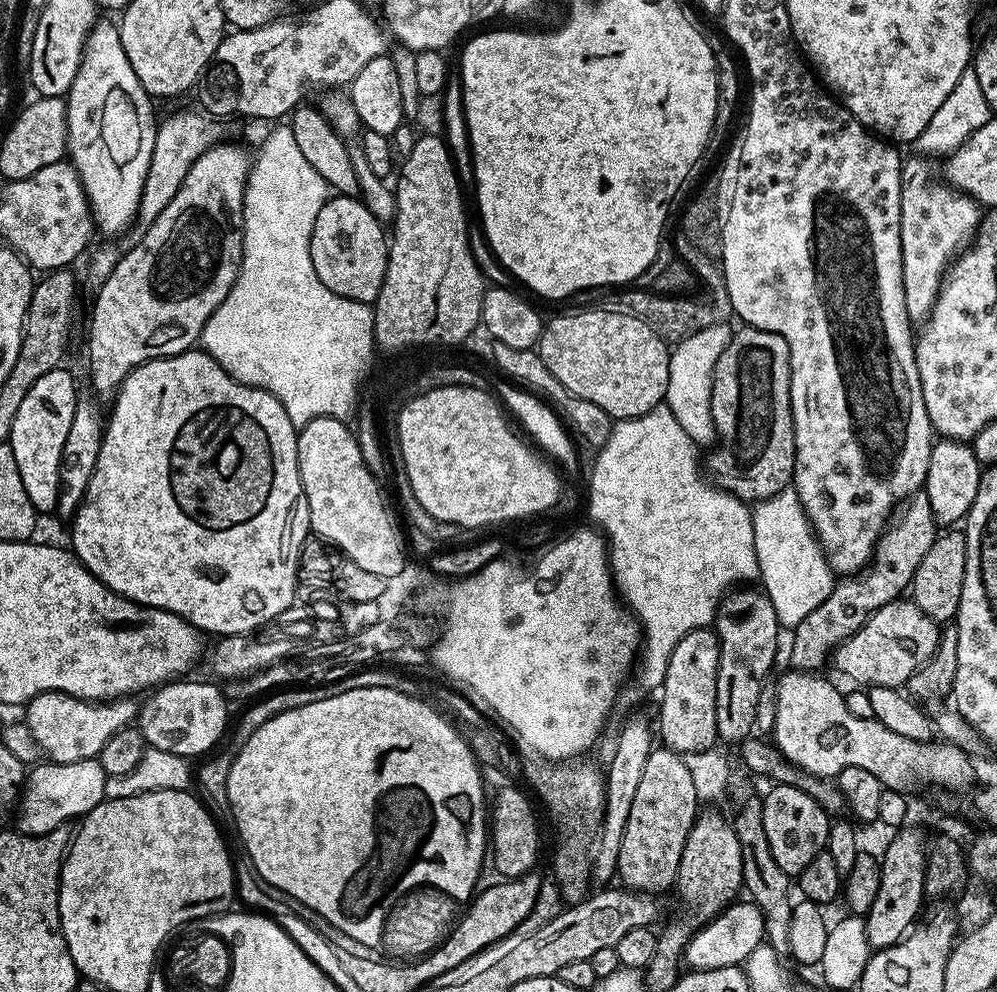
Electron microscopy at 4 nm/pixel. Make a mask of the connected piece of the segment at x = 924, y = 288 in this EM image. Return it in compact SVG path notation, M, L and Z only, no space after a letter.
M916 158L903 165L900 191L900 242L902 244L902 286L908 318L927 320L941 283L952 263L972 242L980 227L981 205L971 196L958 192L943 179L932 177L927 159Z

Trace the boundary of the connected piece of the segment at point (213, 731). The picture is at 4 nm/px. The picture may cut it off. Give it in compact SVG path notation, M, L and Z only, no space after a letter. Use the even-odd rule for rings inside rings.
M177 678L159 685L149 695L153 696L145 704L139 705L138 727L147 747L166 750L181 758L200 755L203 757L217 747L215 744L220 739L219 744L225 739L226 729L229 727L229 701L215 683L204 678L192 679Z

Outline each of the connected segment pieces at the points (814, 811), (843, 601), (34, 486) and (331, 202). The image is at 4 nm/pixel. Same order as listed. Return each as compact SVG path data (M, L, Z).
M777 784L763 797L763 821L774 862L789 876L798 876L827 847L831 817L819 802L792 784Z
M923 490L908 496L897 507L894 515L889 519L880 540L876 543L875 553L863 572L849 575L847 578L835 585L830 594L830 598L826 598L826 602L822 602L822 606L818 606L818 610L814 610L811 614L806 614L806 618L802 618L802 622L791 633L792 636L792 664L793 669L802 672L816 672L824 663L829 663L830 657L835 653L836 647L846 638L850 638L860 629L860 627L870 619L875 612L882 606L886 606L890 602L901 599L905 595L906 589L911 585L914 578L914 570L918 570L918 562L922 562L922 558L926 554L926 550L930 550L930 546L934 546L938 535L938 525L934 518L934 510L930 510L930 498Z
M61 366L42 374L34 386L30 386L30 394L18 406L18 414L14 414L14 426L10 443L14 450L14 462L18 462L18 474L22 474L22 486L26 486L26 495L36 507L37 513L55 513L58 502L58 470L62 458L62 446L66 442L66 434L70 430L70 422L74 422L74 402L78 395L76 380Z
M333 195L318 210L310 238L310 258L318 278L342 298L372 304L380 293L388 265L386 228L376 220L359 198Z

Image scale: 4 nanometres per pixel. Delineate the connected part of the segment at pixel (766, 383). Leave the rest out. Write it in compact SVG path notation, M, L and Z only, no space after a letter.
M740 326L733 331L712 375L712 417L718 443L706 456L706 472L717 488L725 488L739 500L759 502L792 484L796 461L792 399L790 398L790 350L778 334Z

